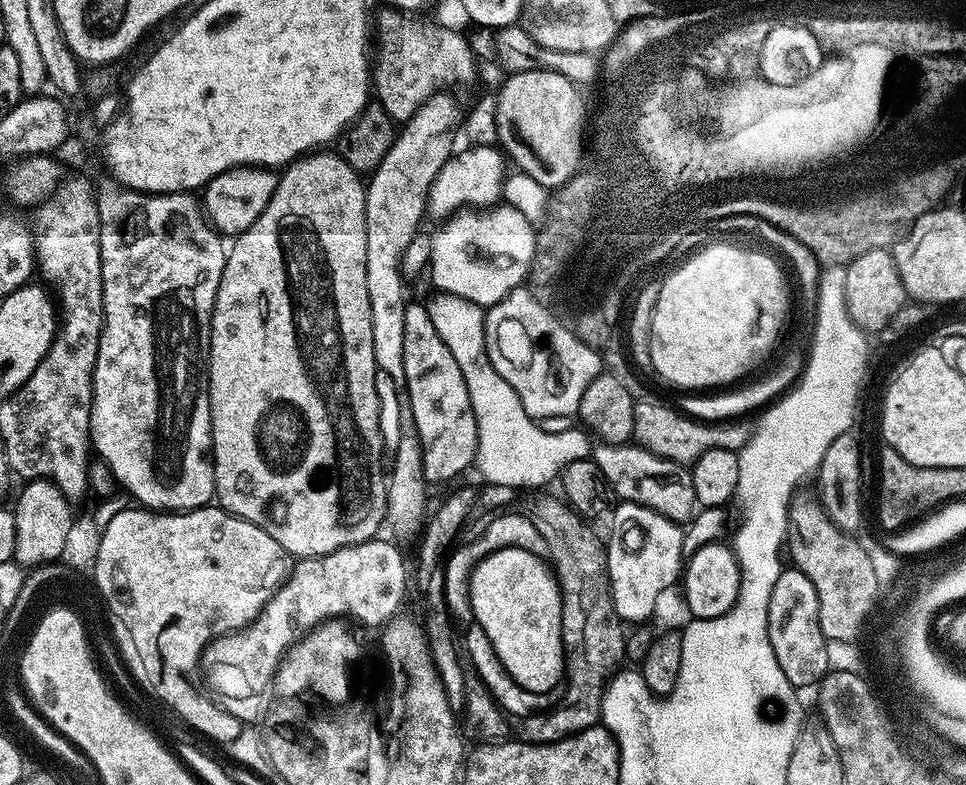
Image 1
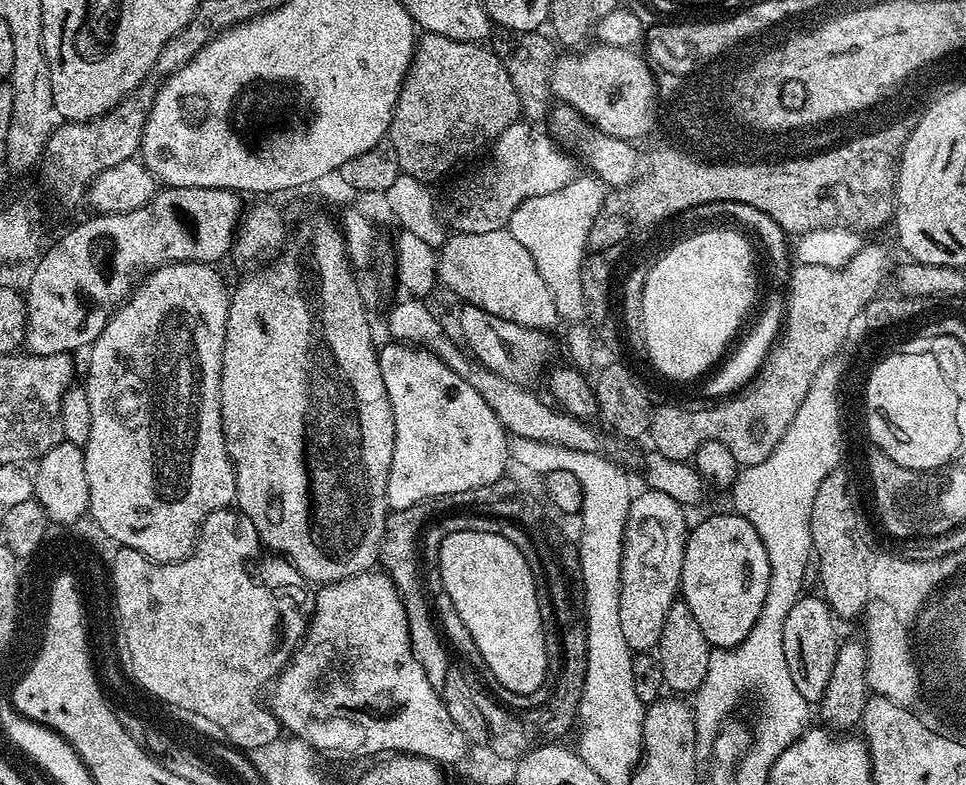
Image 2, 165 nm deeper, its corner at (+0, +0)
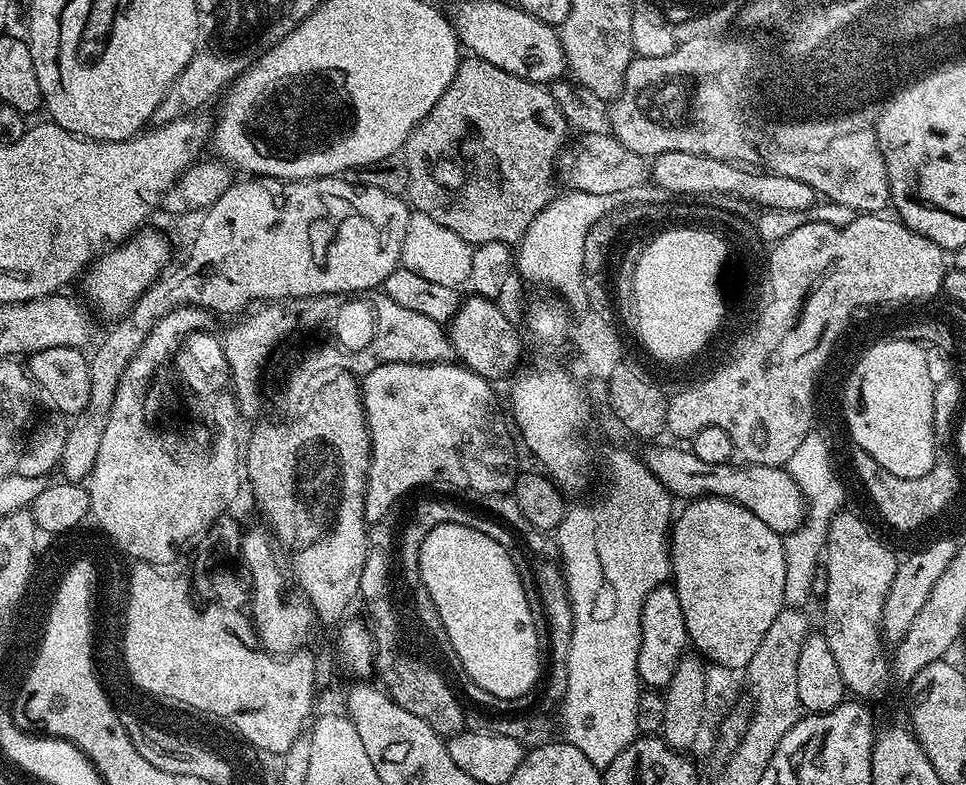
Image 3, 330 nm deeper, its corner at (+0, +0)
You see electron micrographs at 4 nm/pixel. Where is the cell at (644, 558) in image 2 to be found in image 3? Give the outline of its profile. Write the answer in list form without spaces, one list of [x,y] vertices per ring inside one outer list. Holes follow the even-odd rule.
[[[662,582],[657,588],[652,588],[646,602],[642,602],[638,647],[634,652],[639,683],[646,684],[644,686],[652,690],[664,690],[678,670],[678,664],[685,657],[689,644],[686,622],[682,618],[682,606],[678,602],[675,587]]]

